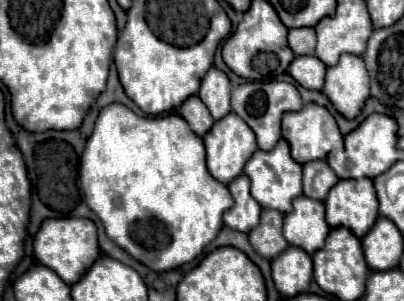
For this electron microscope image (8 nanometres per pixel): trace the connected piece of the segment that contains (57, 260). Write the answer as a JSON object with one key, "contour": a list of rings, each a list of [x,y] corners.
{"contour":[[[45,219],[41,229],[35,235],[33,243],[35,257],[41,265],[53,269],[67,285],[77,283],[93,265],[93,261],[101,255],[97,245],[97,229],[91,219]]]}

